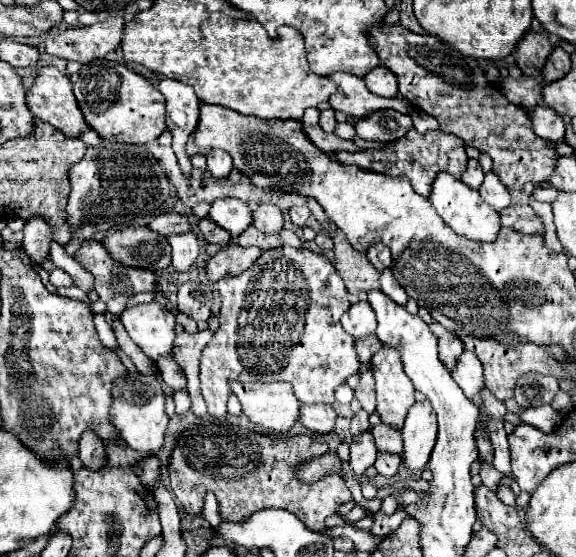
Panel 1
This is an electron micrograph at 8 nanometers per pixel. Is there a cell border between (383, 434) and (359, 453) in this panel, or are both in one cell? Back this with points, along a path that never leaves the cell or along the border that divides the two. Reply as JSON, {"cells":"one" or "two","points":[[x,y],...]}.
{"cells":"two","points":[[371,430],[374,443],[376,444],[376,449],[378,449],[379,452]]}

